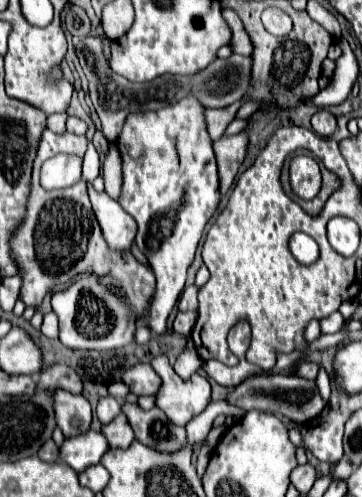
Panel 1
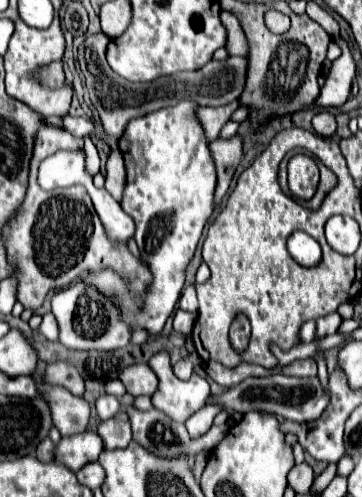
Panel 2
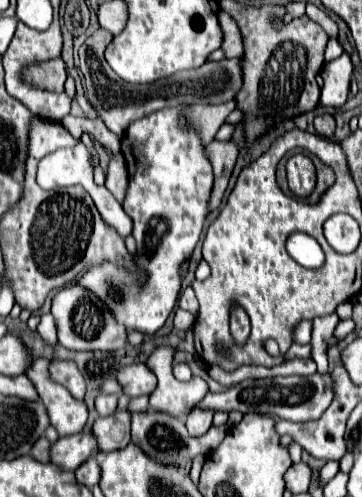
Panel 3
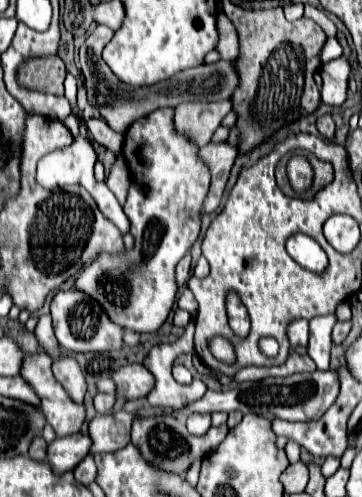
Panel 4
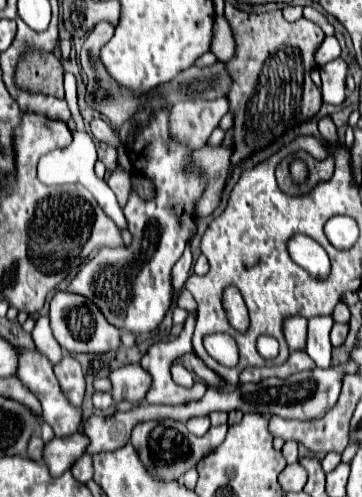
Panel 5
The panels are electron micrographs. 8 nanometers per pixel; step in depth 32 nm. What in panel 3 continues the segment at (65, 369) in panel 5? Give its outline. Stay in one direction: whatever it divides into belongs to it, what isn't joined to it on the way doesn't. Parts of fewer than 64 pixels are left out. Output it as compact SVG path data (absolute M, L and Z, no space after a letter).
M54 360L50 364L52 378L62 384L73 397L83 400L86 394L86 382L80 370L76 368L76 362L72 360Z

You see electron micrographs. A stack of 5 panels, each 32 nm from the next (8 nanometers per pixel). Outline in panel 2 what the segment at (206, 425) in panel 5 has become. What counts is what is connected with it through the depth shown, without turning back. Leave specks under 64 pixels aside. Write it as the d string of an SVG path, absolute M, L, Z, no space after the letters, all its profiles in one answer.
M208 404L204 408L200 410L200 412L196 412L193 414L187 421L186 421L186 428L191 438L199 438L206 434L208 430L213 425L213 420L216 416L216 414L219 414L222 411L226 411L228 413L231 413L230 411L227 411L225 408L222 408L222 406Z

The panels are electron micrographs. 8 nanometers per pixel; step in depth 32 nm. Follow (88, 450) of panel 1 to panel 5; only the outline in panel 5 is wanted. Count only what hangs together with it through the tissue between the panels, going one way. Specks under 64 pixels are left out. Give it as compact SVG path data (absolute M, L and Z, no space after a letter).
M76 432L66 438L52 438L44 446L44 464L48 466L52 476L60 476L62 472L70 470L74 464L72 460L78 460L84 454L84 448L88 446L88 440L82 436L82 432Z

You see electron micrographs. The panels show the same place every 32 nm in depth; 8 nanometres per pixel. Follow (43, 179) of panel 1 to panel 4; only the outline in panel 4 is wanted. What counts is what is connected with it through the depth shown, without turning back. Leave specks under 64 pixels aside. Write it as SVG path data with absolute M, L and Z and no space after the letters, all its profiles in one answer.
M74 136L74 142L66 148L46 154L38 162L38 182L44 188L56 188L66 184L104 184L94 178L96 152L88 136Z

